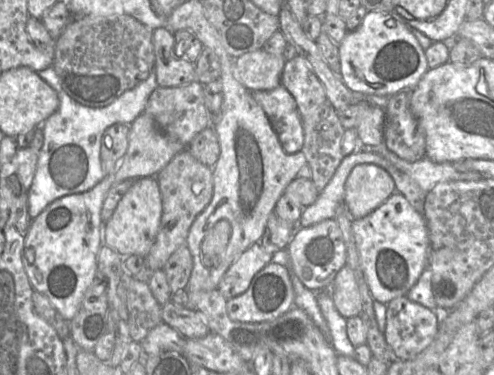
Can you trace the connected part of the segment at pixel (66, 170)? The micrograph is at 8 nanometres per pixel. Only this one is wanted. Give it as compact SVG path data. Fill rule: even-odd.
M53 66L39 71L38 74L57 92L59 107L41 125L44 143L38 153L34 179L28 190L28 211L32 219L56 199L87 192L107 175L100 157L104 131L117 123L131 125L145 111L151 93L158 87L154 67L146 80L125 91L111 104L93 108L75 101L63 90Z

